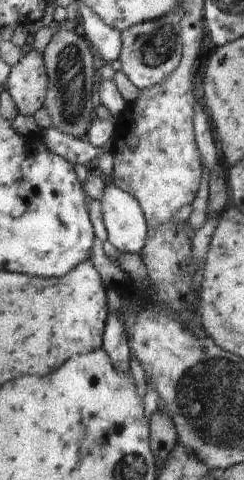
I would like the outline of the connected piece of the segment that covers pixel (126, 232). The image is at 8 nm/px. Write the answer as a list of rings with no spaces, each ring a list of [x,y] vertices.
[[[114,184],[104,187],[102,205],[103,222],[108,241],[121,253],[141,253],[150,229],[139,200]]]

